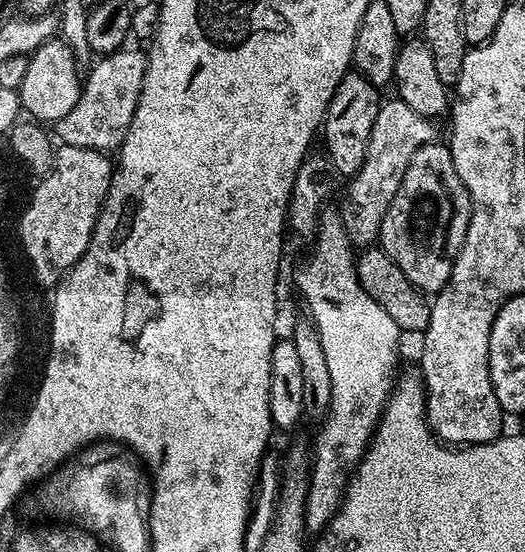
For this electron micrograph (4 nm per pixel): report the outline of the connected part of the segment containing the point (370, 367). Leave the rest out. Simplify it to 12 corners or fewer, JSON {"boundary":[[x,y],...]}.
{"boundary":[[339,217],[296,283],[332,412],[310,455],[319,533],[380,424],[402,332],[362,289]]}

